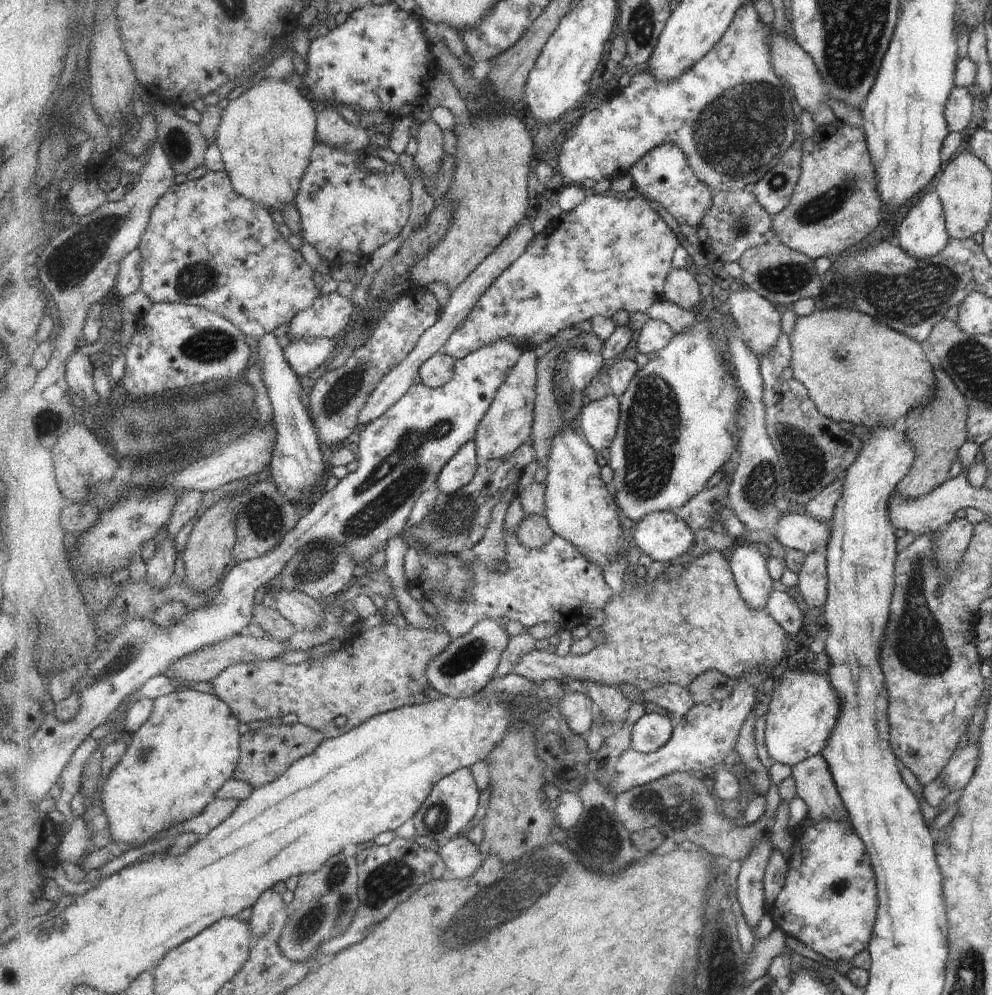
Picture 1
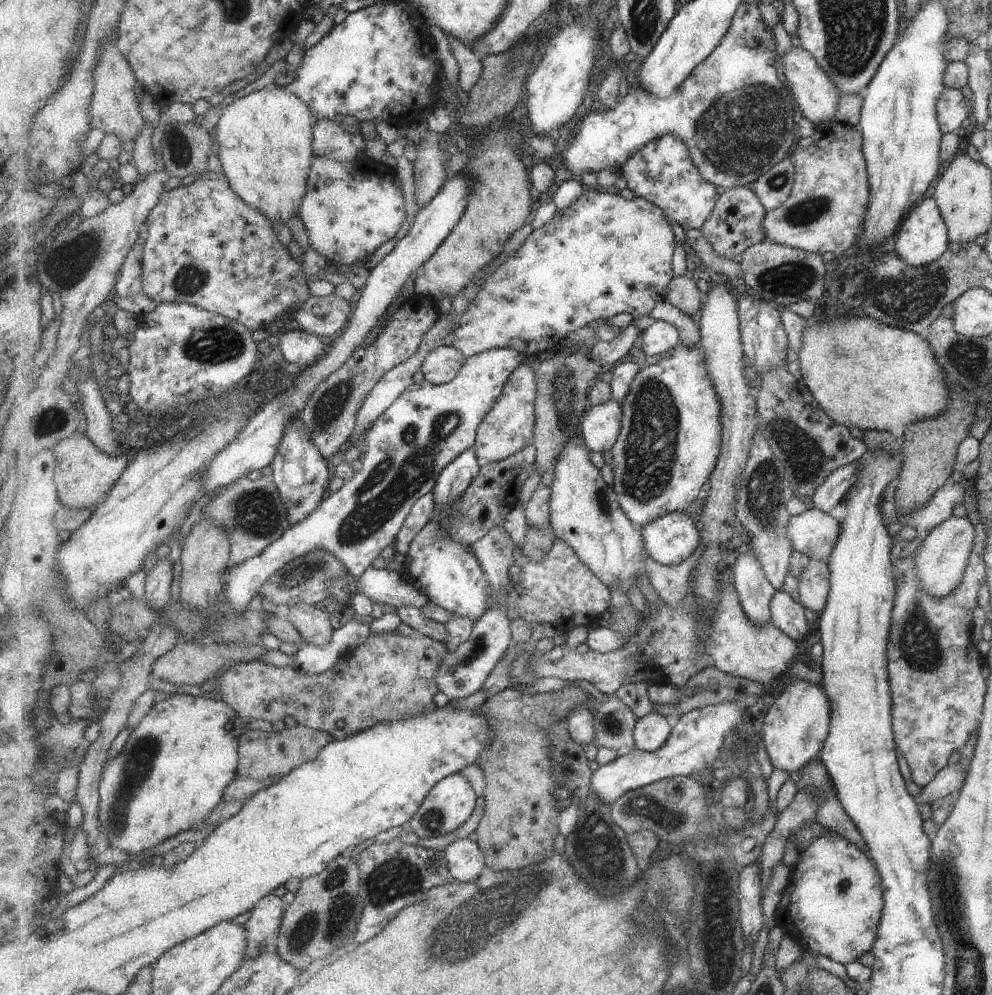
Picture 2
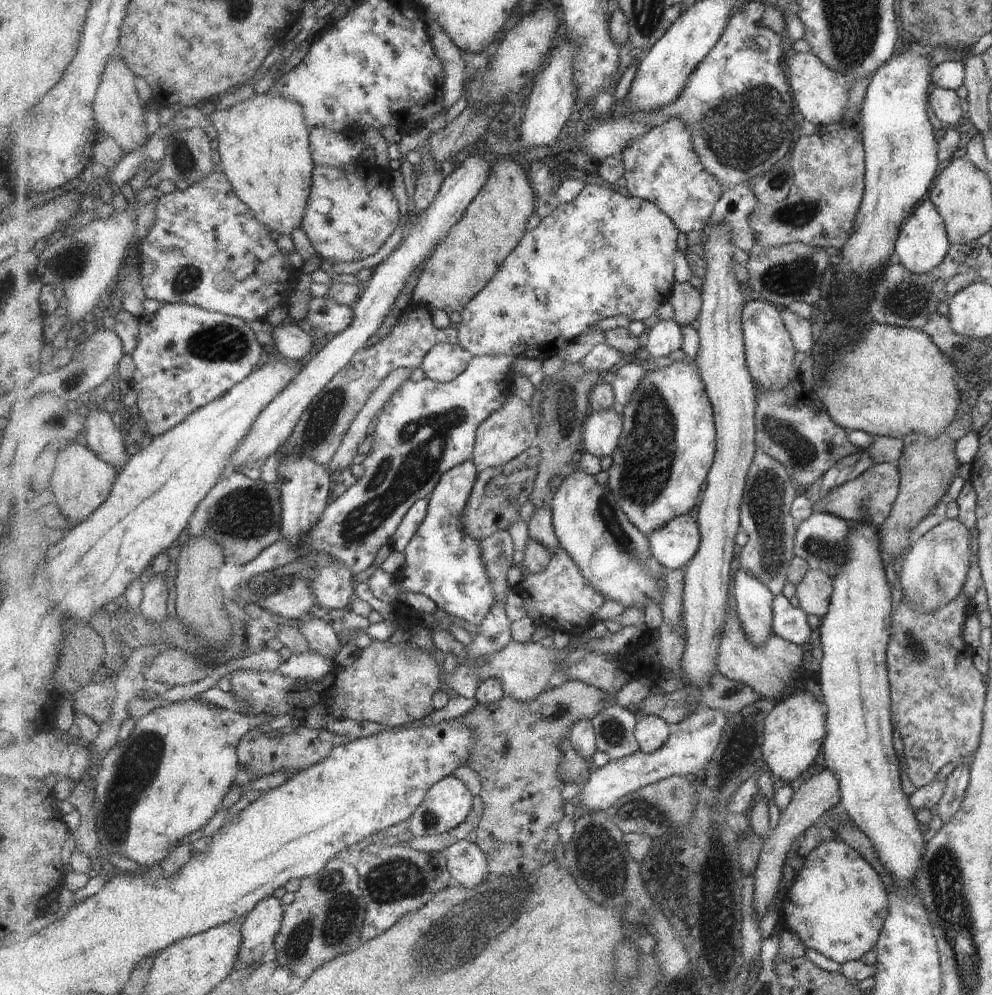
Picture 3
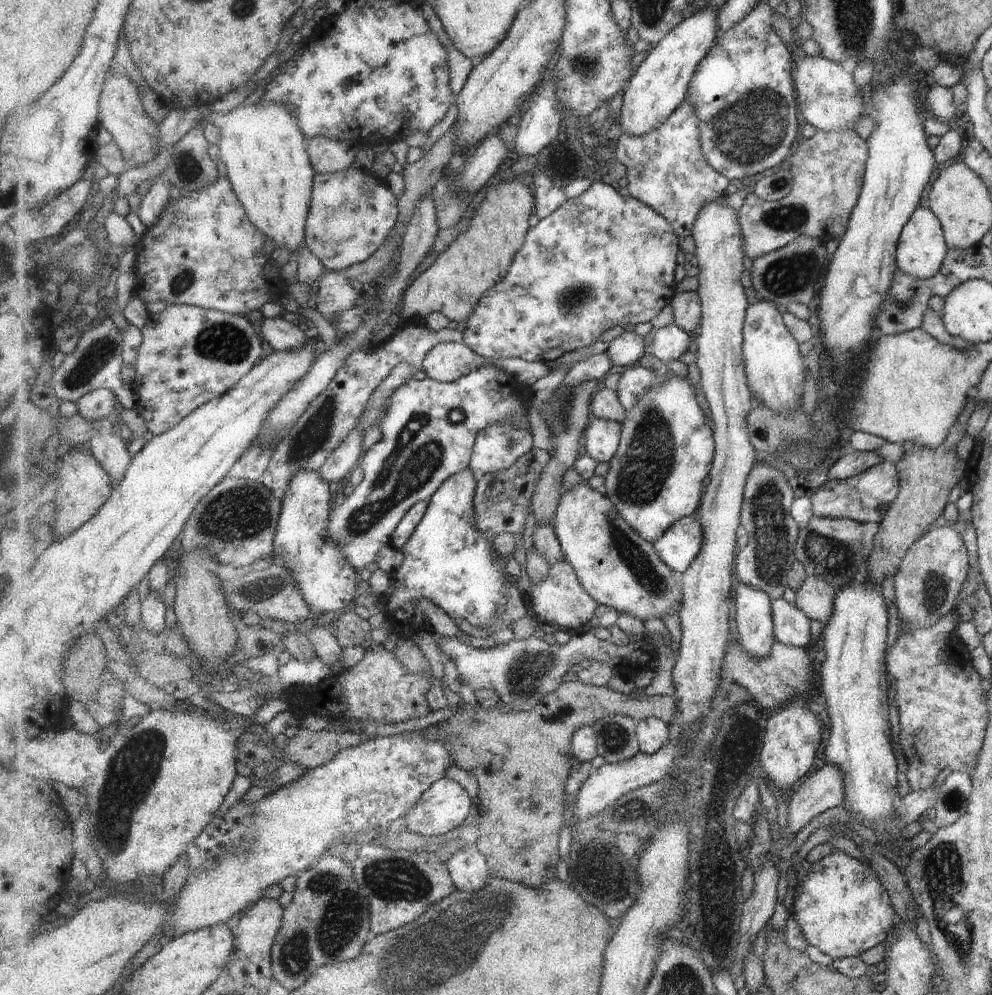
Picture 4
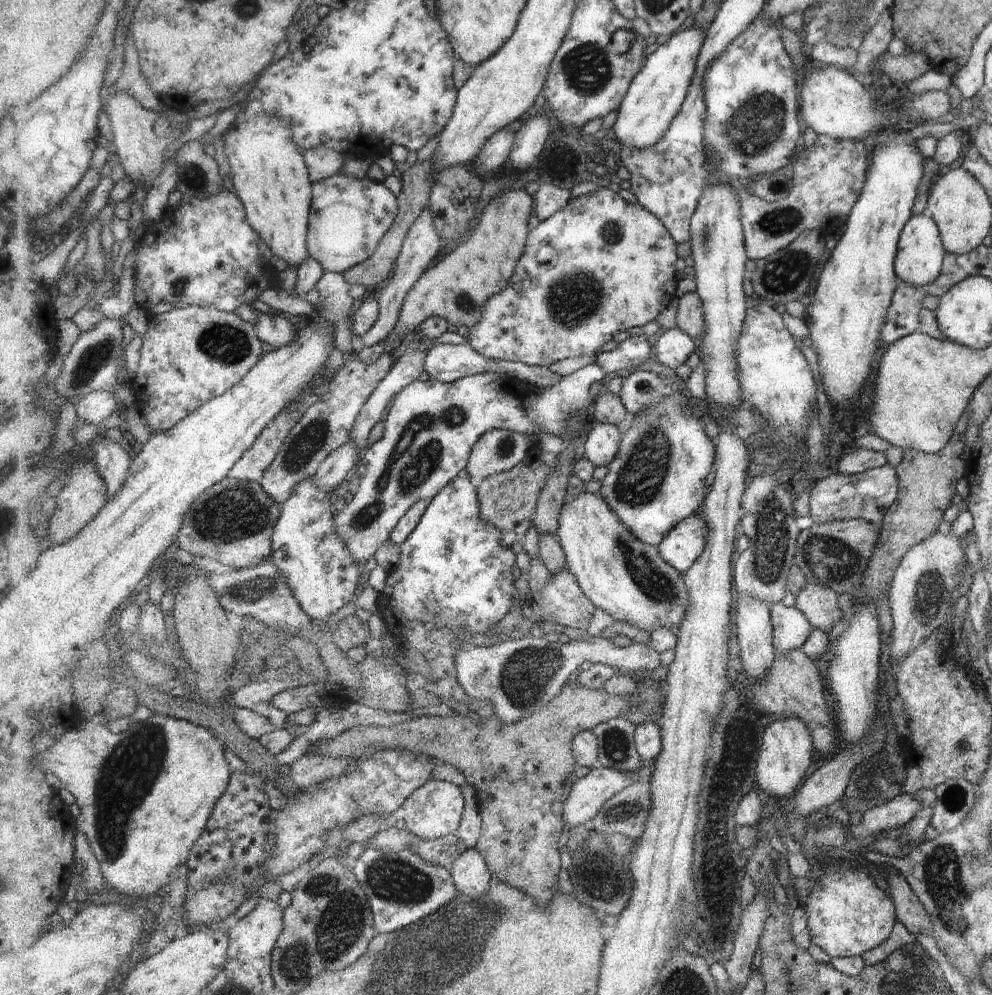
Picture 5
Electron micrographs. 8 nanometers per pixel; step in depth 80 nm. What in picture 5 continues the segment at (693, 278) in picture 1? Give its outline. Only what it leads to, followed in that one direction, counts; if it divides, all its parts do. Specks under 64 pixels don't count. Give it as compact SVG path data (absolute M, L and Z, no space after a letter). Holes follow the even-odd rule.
M686 293L680 298L676 318L678 328L691 338L705 334L705 308L698 293Z

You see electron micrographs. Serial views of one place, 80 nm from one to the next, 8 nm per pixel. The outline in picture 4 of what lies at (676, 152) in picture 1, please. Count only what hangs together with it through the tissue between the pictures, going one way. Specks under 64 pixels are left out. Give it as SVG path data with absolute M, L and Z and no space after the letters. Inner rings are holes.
M683 102L682 107L654 132L646 136L623 133L619 140L617 158L626 168L629 195L663 214L680 238L692 236L703 208L723 197L730 182L711 168L701 152L701 130L695 106Z

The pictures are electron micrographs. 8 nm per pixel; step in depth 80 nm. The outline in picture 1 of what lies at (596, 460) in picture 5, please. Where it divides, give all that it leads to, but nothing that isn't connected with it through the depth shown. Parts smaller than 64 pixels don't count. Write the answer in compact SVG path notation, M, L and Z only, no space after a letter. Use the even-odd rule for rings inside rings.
M609 394L598 401L587 401L578 429L597 451L610 448L619 432L622 408L619 399Z

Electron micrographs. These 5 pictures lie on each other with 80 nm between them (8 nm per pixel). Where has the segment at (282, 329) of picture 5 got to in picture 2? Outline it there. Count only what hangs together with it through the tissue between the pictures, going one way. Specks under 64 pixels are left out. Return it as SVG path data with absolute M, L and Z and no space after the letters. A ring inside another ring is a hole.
M303 329L278 334L275 337L275 343L280 348L283 357L298 365L302 370L314 365L318 358L325 354L321 338Z

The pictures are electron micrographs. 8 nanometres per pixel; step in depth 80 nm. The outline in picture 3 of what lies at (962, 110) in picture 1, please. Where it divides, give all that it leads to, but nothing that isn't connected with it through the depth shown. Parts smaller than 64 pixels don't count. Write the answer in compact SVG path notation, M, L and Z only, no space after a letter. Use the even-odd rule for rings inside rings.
M932 87L929 93L929 107L940 123L940 128L935 131L935 140L939 142L945 135L947 126L957 124L965 116L960 107L959 98L953 89Z

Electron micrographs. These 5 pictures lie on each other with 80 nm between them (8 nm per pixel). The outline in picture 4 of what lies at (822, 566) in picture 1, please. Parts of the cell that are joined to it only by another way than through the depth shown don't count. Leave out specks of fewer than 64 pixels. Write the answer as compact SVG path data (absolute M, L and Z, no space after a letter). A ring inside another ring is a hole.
M806 576L801 589L796 593L796 606L809 621L816 620L825 625L831 616L834 589L820 576Z

